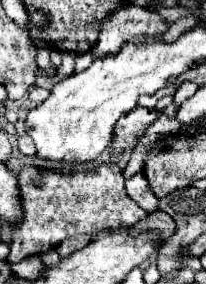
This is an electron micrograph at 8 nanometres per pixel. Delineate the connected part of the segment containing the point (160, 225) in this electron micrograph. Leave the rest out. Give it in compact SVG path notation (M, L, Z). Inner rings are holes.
M151 212L149 218L145 218L143 222L137 222L135 226L129 228L131 234L139 234L143 230L155 230L155 232L161 232L165 234L165 240L169 240L173 234L175 234L175 220L169 216L169 214L163 214L163 212Z

